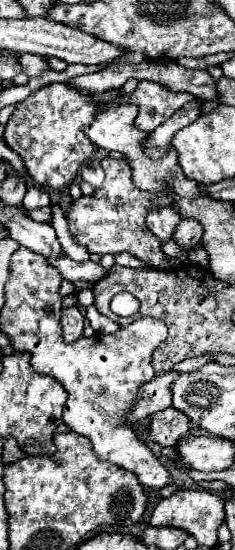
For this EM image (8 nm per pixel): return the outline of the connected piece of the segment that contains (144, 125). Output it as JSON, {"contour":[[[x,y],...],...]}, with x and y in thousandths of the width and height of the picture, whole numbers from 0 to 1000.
{"contour":[[[609,144],[609,147],[591,147],[583,162],[557,173],[506,176],[489,187],[506,187],[506,184],[574,187],[591,195],[591,205],[574,216],[583,235],[643,242],[685,224],[702,224],[745,202],[762,202],[787,187],[821,184],[821,173],[719,165],[711,158],[685,158],[685,151]]]}

